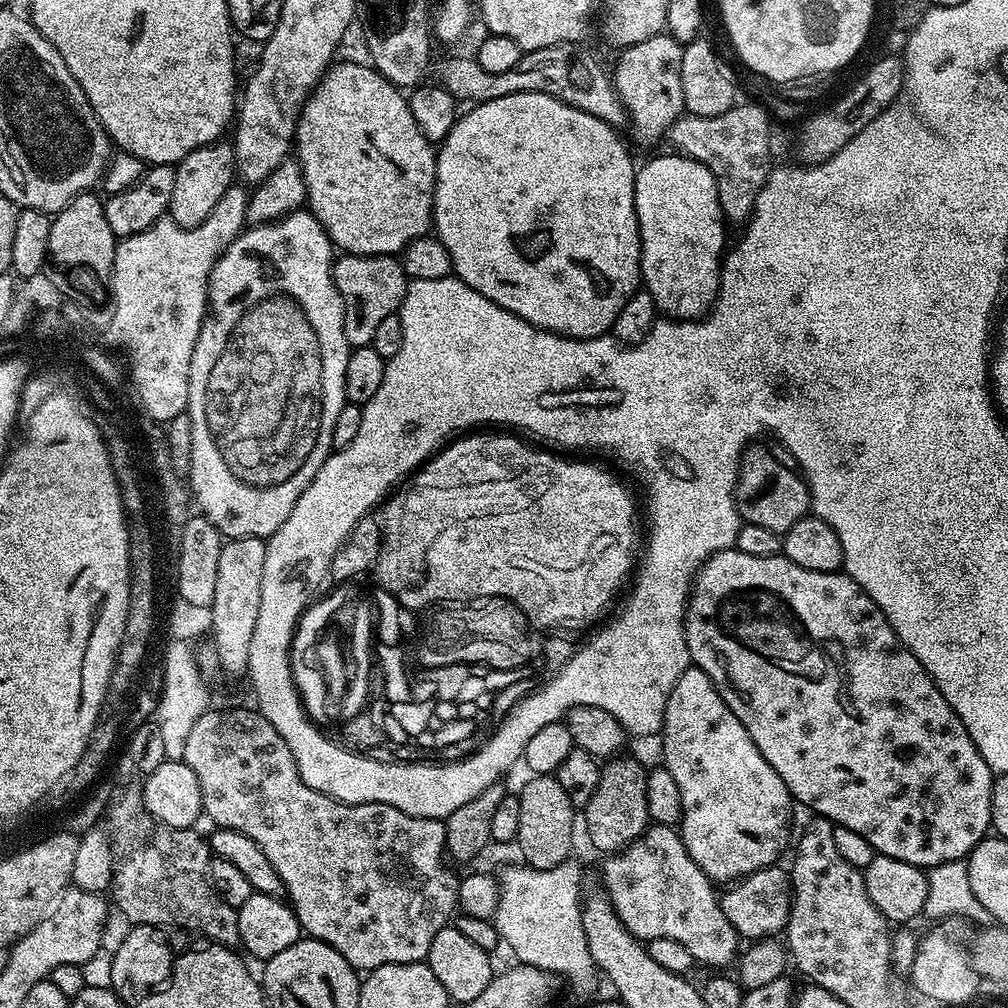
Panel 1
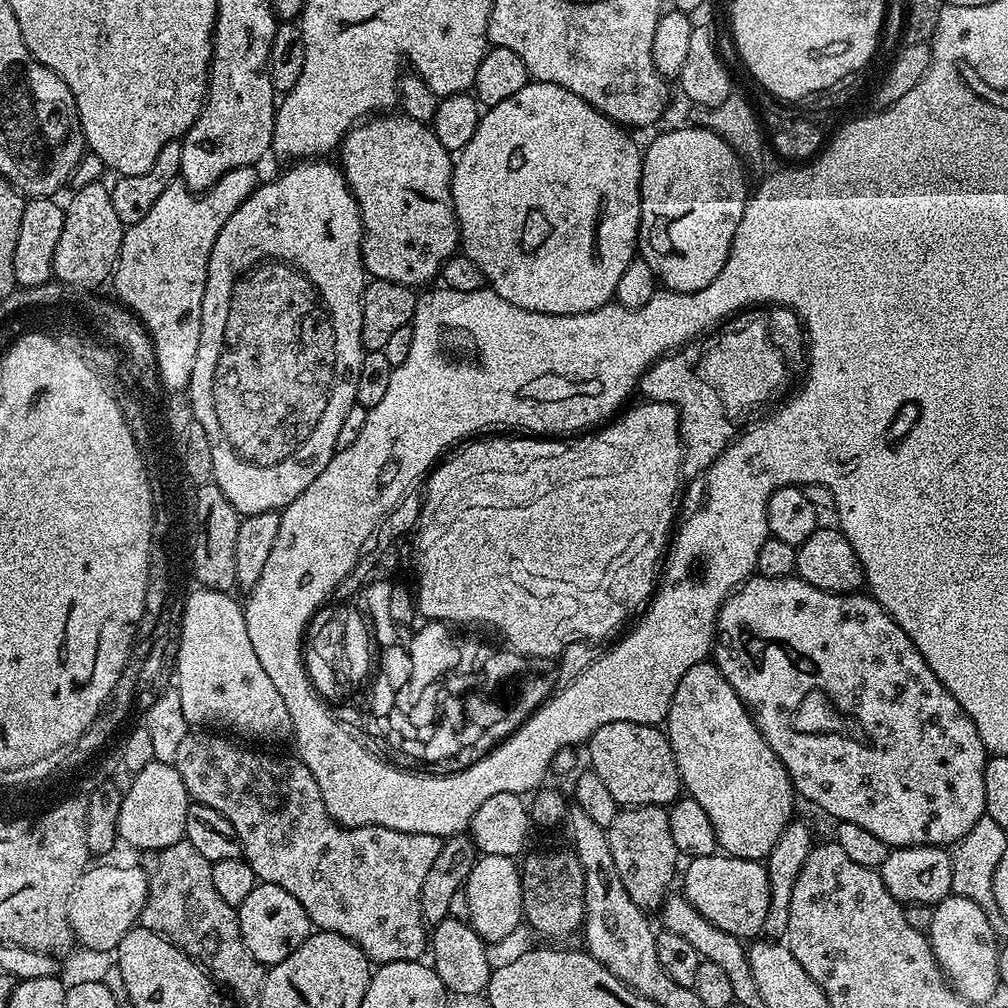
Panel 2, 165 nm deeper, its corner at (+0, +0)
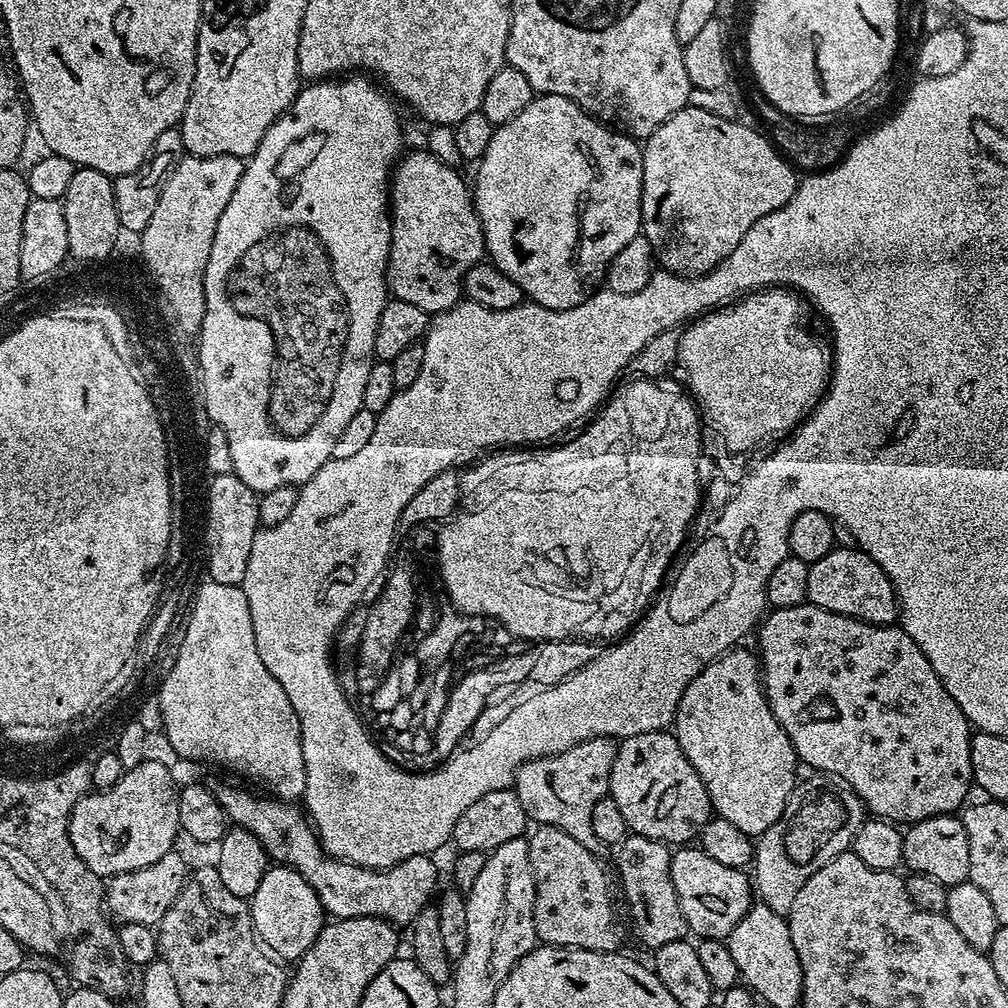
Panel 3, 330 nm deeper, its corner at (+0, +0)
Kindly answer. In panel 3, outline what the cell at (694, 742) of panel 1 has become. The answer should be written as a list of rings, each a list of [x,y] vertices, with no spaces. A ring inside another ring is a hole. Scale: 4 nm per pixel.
[[[737,646],[725,652],[718,659],[710,660],[708,665],[686,686],[686,690],[680,699],[680,705],[676,707],[676,719],[674,721],[676,741],[682,746],[690,766],[694,766],[694,770],[698,770],[698,774],[708,791],[708,797],[712,803],[715,815],[726,818],[726,822],[734,822],[734,826],[738,826],[738,830],[742,830],[750,838],[759,838],[766,829],[774,826],[774,822],[778,822],[782,810],[786,810],[786,802],[790,798],[790,794],[795,790],[798,783],[798,775],[796,776],[798,757],[794,746],[790,742],[790,738],[786,734],[786,730],[782,730],[778,718],[774,718],[774,714],[770,710],[768,700],[764,696],[761,672],[762,669],[758,663],[757,653],[755,651],[747,652],[744,646]]]

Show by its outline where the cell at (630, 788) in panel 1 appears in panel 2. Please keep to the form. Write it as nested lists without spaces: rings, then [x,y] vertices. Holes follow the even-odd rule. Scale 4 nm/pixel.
[[[659,804],[621,807],[606,831],[610,854],[614,854],[614,866],[618,869],[618,878],[622,878],[622,886],[626,886],[626,894],[630,894],[630,898],[634,898],[642,909],[659,909],[669,895],[668,883],[678,876],[678,853],[674,837],[670,834],[668,808]]]

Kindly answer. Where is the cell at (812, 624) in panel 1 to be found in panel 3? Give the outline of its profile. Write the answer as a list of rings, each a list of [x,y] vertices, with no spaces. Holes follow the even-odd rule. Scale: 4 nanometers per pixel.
[[[802,603],[789,608],[772,608],[763,617],[759,625],[760,648],[758,647],[758,663],[762,669],[764,696],[768,700],[774,718],[786,730],[790,742],[794,746],[797,757],[804,760],[820,774],[827,774],[844,781],[863,802],[865,809],[873,817],[891,820],[897,826],[911,826],[920,820],[935,816],[950,816],[964,808],[968,796],[968,784],[973,783],[972,767],[970,766],[970,741],[974,735],[966,714],[950,698],[948,691],[942,686],[938,674],[934,674],[934,666],[918,650],[914,638],[904,632],[903,627],[886,624],[868,624],[864,620],[855,620],[842,614],[834,614],[830,610],[822,610],[810,603]]]

